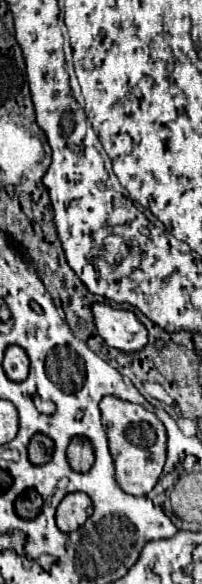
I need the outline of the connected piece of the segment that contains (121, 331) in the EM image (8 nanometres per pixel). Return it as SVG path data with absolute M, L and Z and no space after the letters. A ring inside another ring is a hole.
M93 303L91 311L93 311L95 327L109 347L127 353L145 347L147 329L131 311L115 309L107 303Z

